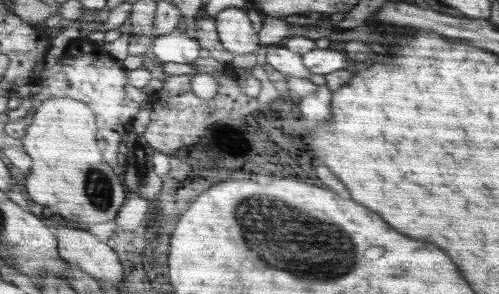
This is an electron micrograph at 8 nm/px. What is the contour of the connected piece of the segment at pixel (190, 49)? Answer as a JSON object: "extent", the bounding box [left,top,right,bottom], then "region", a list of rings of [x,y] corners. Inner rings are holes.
{"extent":[150,29,200,64],"region":[[[177,29],[173,33],[156,36],[150,47],[150,53],[162,64],[193,64],[199,57],[199,50],[200,45],[195,38]]]}

